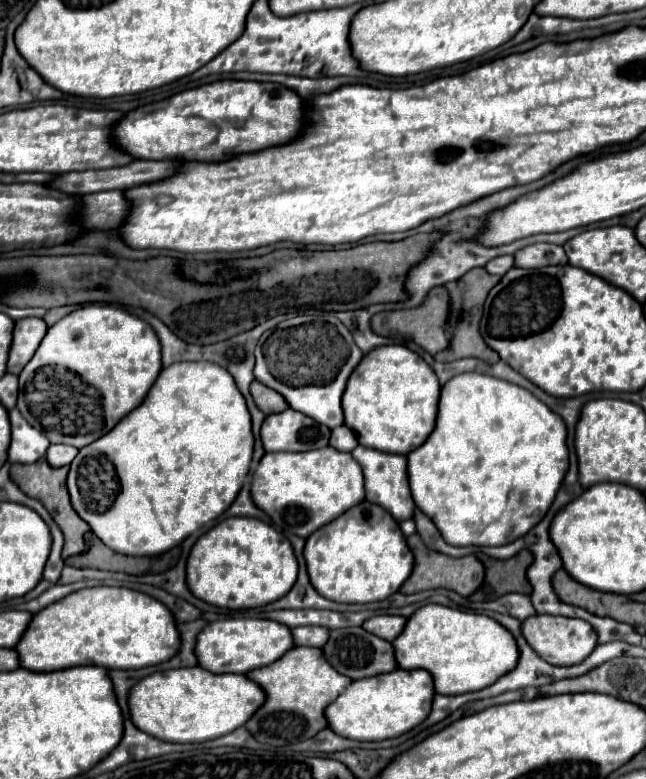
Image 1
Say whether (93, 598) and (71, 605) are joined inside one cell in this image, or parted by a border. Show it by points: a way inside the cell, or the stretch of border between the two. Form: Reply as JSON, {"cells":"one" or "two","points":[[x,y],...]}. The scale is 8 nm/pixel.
{"cells":"one","points":[[83,603]]}

